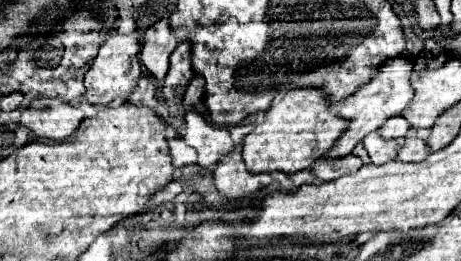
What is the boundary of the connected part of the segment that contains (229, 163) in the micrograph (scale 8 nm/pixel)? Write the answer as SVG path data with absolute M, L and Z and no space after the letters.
M240 146L234 148L232 156L226 156L214 172L216 190L228 200L256 200L258 192L270 186L270 174L250 174L240 156Z

